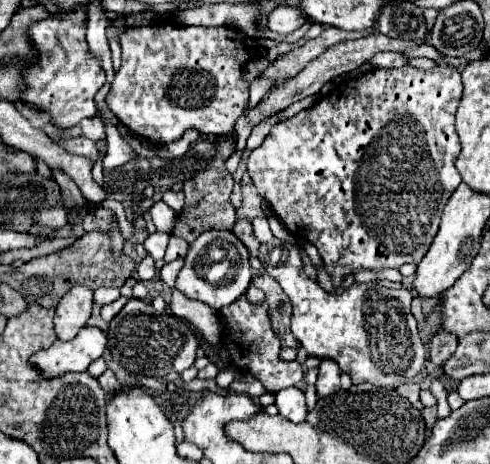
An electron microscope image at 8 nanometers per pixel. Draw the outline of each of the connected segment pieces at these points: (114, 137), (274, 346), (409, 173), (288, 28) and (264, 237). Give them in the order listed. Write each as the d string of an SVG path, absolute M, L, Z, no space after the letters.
M107 120L105 124L105 132L107 132L107 154L103 158L103 172L111 172L119 166L123 166L135 152L127 146L127 142L119 136L117 128Z
M241 296L239 302L233 302L225 310L221 310L221 314L229 324L229 330L223 334L223 344L229 350L231 362L237 368L249 370L269 392L279 392L283 388L297 386L303 380L305 370L297 360L285 362L279 358L281 344L279 344L279 338L273 334L267 310L261 304L253 306L247 302L245 296Z
M437 64L433 70L419 70L413 66L403 66L403 68L395 68L395 70L383 70L383 68L369 70L357 78L351 78L351 80L339 84L329 94L325 94L321 100L317 100L315 106L301 110L293 118L277 122L271 128L269 136L263 140L263 144L257 146L249 154L247 172L253 180L253 184L257 186L259 194L271 204L271 208L275 210L279 220L287 226L287 230L297 238L309 240L319 250L335 286L341 284L341 278L345 274L353 274L359 268L381 270L381 268L401 268L407 262L419 264L439 230L441 214L443 214L443 208L445 208L449 196L461 184L461 180L457 178L457 168L455 168L455 160L461 150L461 146L457 142L457 132L455 132L455 112L457 112L461 98L463 98L461 74L457 68L447 66L447 64Z
M279 6L273 12L269 12L269 16L267 16L269 30L273 30L277 34L291 34L297 28L301 28L305 22L307 22L305 14L293 6Z
M253 220L253 230L259 242L267 242L271 240L271 230L269 230L269 222L267 220Z

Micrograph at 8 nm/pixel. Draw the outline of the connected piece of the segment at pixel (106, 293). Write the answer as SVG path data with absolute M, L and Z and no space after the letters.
M99 288L99 290L95 290L95 296L93 296L93 300L101 306L111 304L117 298L119 298L119 288Z

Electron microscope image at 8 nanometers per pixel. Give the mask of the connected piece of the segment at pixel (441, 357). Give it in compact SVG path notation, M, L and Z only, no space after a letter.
M439 330L439 334L429 344L429 360L433 364L437 364L437 368L441 368L453 356L455 348L457 348L457 338L453 338L451 334L445 334L443 330Z

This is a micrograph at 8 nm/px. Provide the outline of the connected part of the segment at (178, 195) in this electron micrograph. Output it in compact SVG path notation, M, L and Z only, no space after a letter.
M167 190L165 194L163 194L163 202L169 206L169 208L173 208L173 210L181 210L183 208L183 202L185 202L185 196L183 196L183 192L173 192L173 190Z

